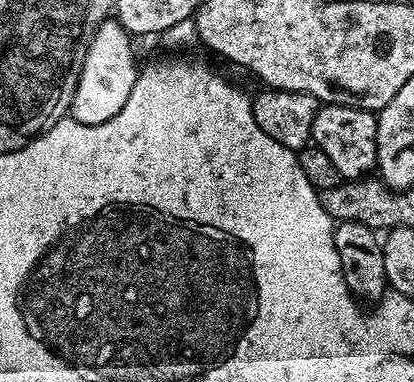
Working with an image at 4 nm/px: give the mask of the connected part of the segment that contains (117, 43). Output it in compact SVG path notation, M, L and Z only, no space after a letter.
M108 17L95 30L91 44L87 47L85 61L81 65L81 77L71 102L70 118L79 123L101 124L121 113L125 101L129 101L129 93L133 93L133 85L137 74L135 67L135 51L131 48L133 36L119 24L118 18Z

